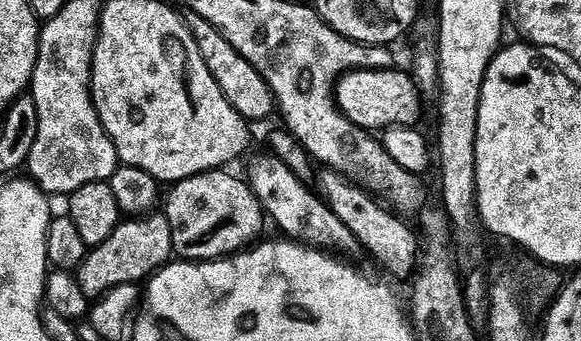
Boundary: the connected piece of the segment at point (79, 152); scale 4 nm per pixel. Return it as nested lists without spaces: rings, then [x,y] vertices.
[[[38,73],[32,75],[30,80],[29,96],[34,96],[32,101],[33,112],[42,109],[42,114],[36,117],[38,134],[34,137],[34,146],[28,149],[28,165],[34,184],[39,185],[43,193],[55,195],[63,193],[69,195],[76,192],[84,183],[109,181],[110,177],[119,169],[117,149],[113,145],[105,129],[97,117],[96,107],[93,105],[93,95],[90,93],[89,73]]]

